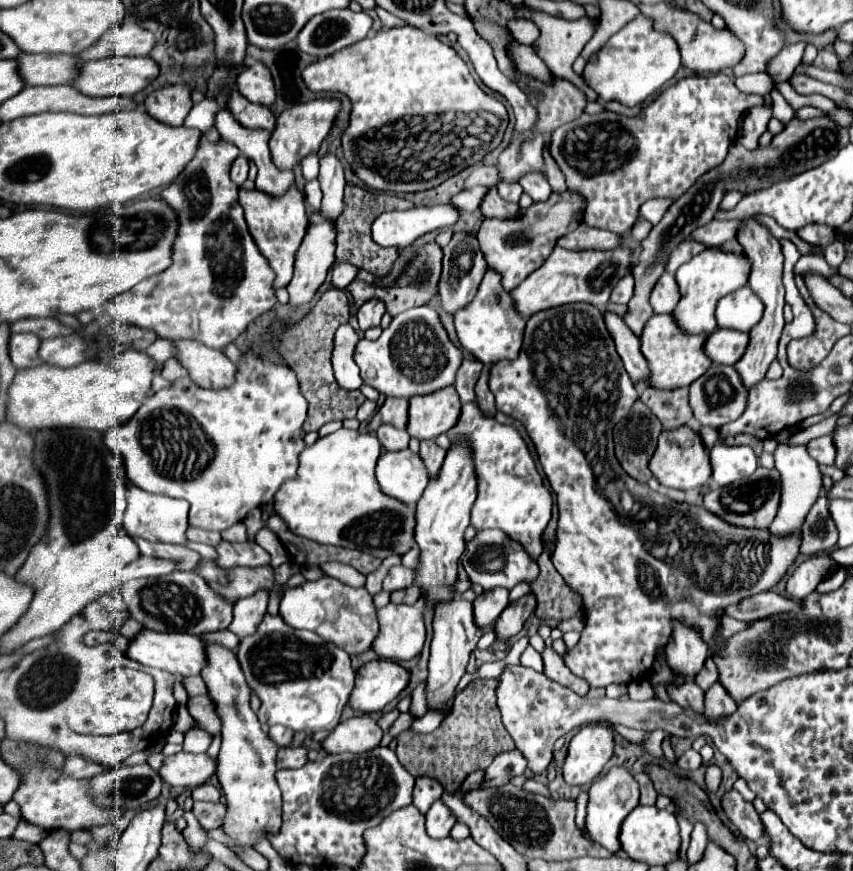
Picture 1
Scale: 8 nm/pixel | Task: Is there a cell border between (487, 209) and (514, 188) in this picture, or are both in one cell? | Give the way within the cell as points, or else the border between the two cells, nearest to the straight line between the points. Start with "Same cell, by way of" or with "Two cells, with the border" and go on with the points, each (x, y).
Two cells, with the border (496, 187), (502, 199), (518, 204)

